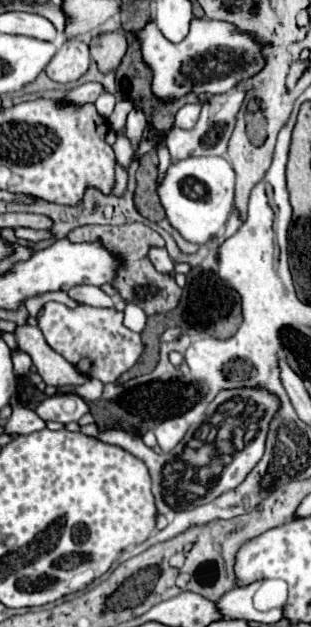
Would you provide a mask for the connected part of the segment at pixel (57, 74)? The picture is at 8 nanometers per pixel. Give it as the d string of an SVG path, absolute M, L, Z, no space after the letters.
M67 40L59 52L51 58L45 72L55 82L73 82L79 80L89 68L89 46L79 40Z

